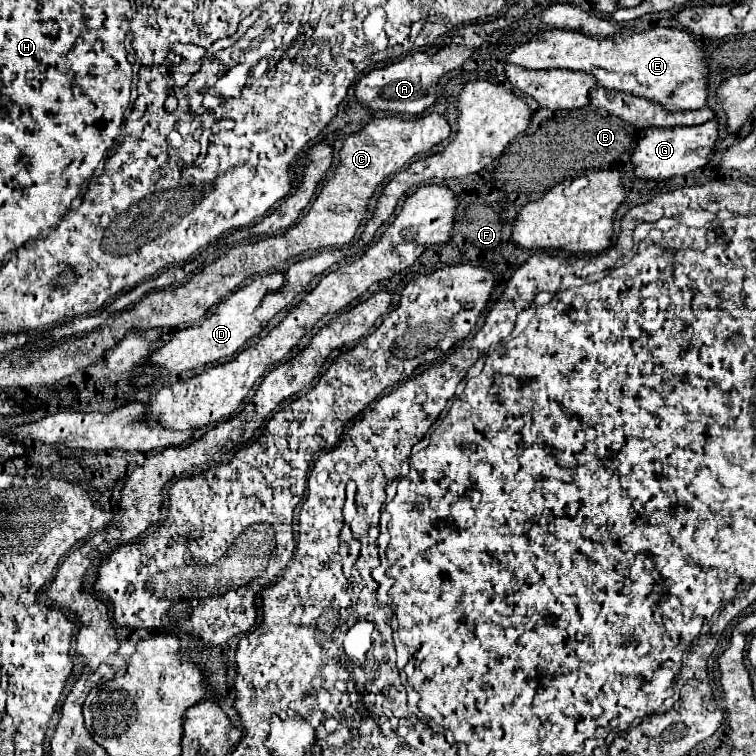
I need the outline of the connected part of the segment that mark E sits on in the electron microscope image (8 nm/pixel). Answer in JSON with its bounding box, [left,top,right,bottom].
[505,27,707,111]

